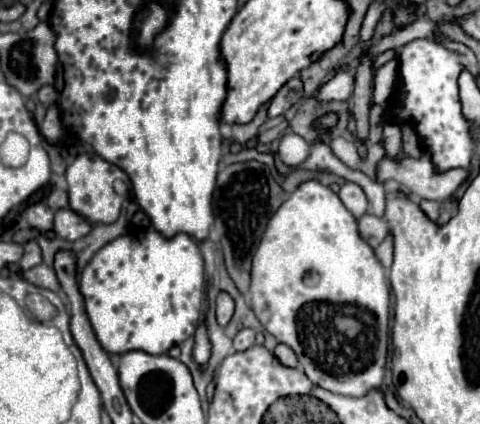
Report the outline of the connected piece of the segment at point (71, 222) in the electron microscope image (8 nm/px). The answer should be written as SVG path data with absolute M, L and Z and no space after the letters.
M62 208L54 214L54 230L60 238L74 242L74 240L86 236L92 230L92 224L78 212L74 212L70 208Z

